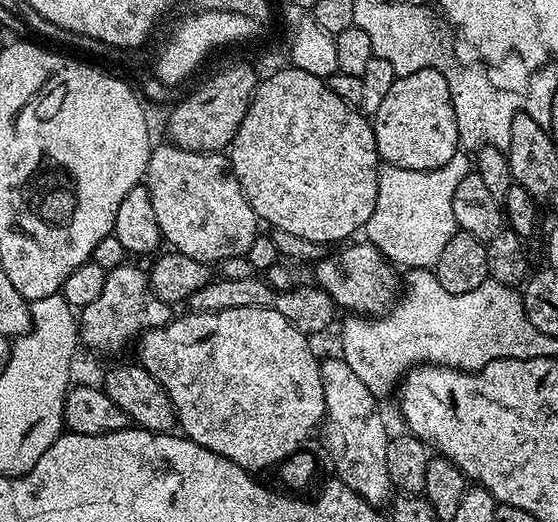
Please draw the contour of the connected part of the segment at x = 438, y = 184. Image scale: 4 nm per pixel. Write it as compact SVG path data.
M462 149L450 157L450 163L428 172L381 164L378 196L364 228L367 242L391 264L398 263L406 269L433 268L443 248L458 232L454 219L454 192L471 169L471 156Z

